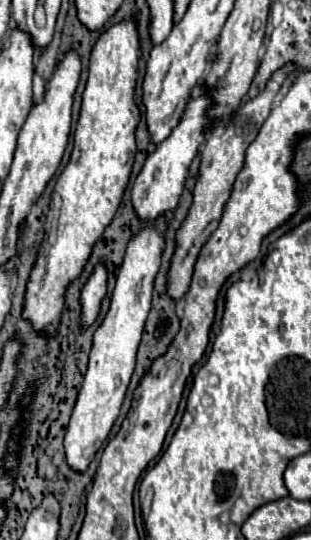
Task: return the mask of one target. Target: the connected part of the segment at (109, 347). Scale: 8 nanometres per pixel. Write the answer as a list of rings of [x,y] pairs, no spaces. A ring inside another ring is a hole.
[[[159,217],[149,227],[141,229],[129,243],[125,261],[117,275],[117,285],[113,289],[109,311],[93,333],[93,347],[89,353],[89,365],[85,371],[85,379],[73,407],[73,415],[65,433],[65,453],[67,461],[75,471],[85,471],[103,441],[107,439],[111,427],[119,417],[121,403],[125,399],[125,391],[135,369],[135,353],[141,341],[141,333],[147,321],[147,313],[151,307],[151,293],[153,281],[159,271],[161,253],[165,247],[163,233],[165,233],[167,219]]]

